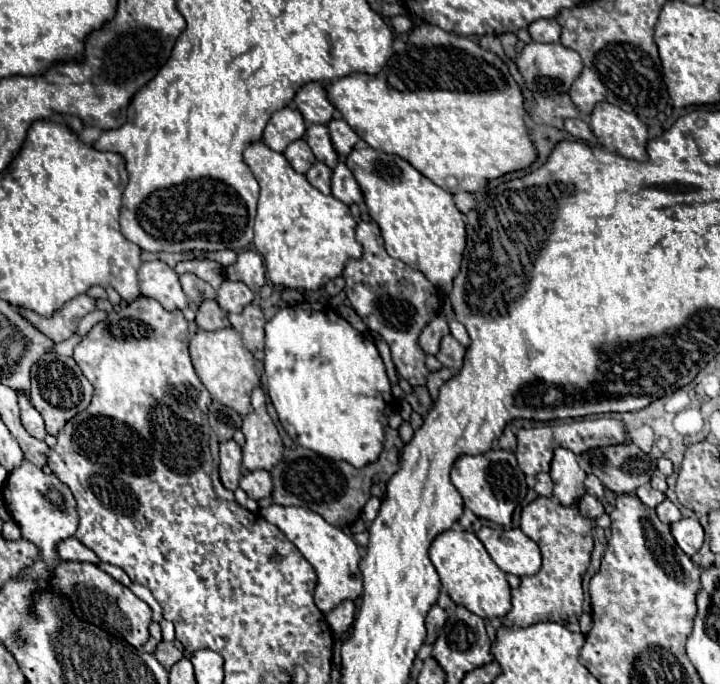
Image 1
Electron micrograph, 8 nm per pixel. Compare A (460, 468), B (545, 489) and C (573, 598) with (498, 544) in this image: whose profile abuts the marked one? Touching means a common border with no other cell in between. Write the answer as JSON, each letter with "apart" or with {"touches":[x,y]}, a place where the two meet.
{"A":{"touches":[499,525]},"B":"apart","C":{"touches":[538,550]}}

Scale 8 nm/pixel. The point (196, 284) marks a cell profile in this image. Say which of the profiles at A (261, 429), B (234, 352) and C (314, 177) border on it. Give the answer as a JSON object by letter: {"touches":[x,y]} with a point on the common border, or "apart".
{"A":"apart","B":"apart","C":"apart"}

